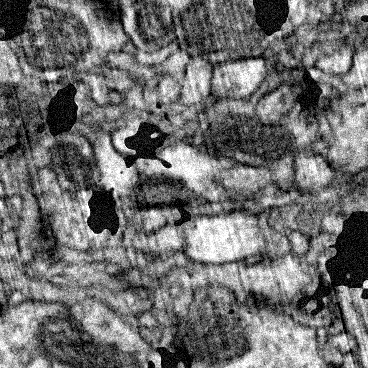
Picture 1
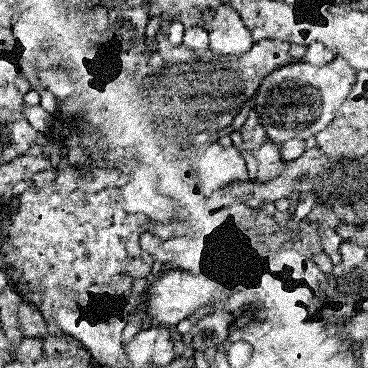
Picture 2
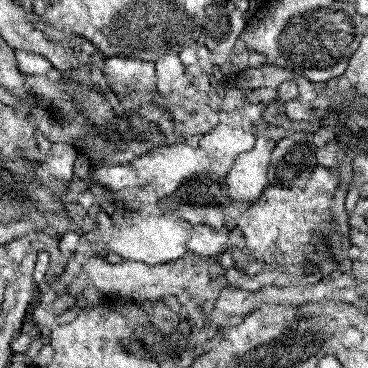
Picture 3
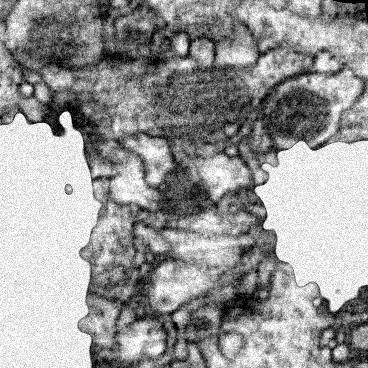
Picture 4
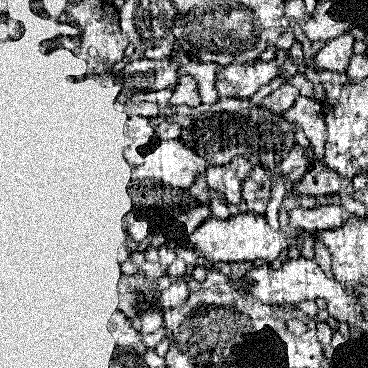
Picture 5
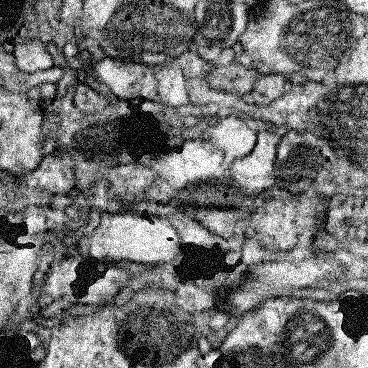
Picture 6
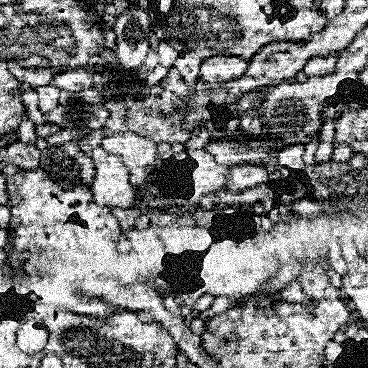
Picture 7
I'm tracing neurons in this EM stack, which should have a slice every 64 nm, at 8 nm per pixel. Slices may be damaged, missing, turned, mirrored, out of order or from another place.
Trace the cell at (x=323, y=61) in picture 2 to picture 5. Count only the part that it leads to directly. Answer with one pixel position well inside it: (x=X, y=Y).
(x=336, y=55)

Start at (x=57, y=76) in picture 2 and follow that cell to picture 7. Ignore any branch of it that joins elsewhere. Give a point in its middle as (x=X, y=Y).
(x=78, y=81)

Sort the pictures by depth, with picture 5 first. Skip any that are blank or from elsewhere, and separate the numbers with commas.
5, 6, 1, 3, 7, 4, 2

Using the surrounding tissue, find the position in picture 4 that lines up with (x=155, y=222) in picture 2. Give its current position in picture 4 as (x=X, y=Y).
(x=148, y=213)

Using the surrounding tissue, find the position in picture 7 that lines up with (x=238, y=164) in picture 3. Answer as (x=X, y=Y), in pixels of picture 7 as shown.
(x=117, y=167)

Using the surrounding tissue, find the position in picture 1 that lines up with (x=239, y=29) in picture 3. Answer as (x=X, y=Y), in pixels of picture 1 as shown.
(x=128, y=29)

